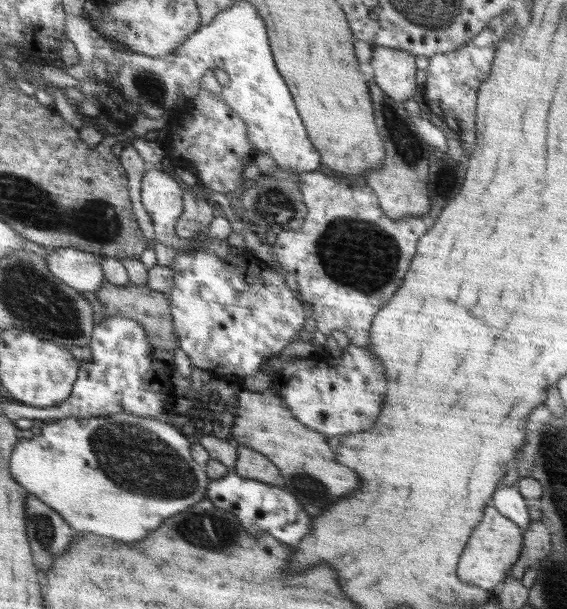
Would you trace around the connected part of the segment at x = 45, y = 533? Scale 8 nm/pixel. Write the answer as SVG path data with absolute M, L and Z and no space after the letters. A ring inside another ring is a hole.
M28 495L27 508L28 537L34 550L34 556L38 558L40 570L48 570L54 556L62 554L66 548L72 546L75 539L74 529L59 516L54 509L38 500L36 495Z

